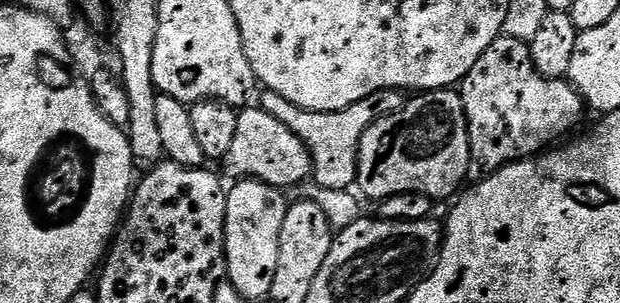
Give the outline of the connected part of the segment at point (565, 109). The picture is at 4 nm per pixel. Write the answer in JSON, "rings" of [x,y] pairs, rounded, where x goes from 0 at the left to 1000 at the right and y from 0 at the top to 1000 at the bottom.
{"rings":[[[808,112],[771,188],[771,201],[765,201],[765,228],[758,228],[758,241],[752,241],[752,254],[742,264],[739,297],[755,416],[763,568],[792,571],[818,538],[834,538],[837,525],[855,525],[873,508],[879,492],[889,488],[898,469],[895,459],[913,442],[945,370],[942,330],[921,274],[869,248],[865,218],[858,211],[852,142],[826,129],[816,112]]]}

